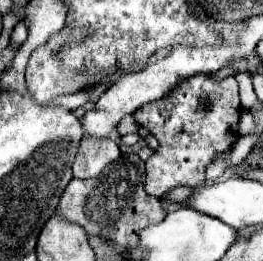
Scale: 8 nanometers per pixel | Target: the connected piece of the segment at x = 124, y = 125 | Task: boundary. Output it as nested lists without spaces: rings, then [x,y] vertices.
[[[127,114],[119,124],[117,124],[117,132],[121,134],[121,136],[125,136],[125,134],[129,134],[129,132],[137,132],[139,130],[139,126],[137,126],[137,122],[135,122],[135,118],[131,116],[131,114]]]

